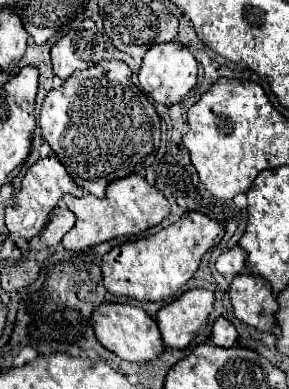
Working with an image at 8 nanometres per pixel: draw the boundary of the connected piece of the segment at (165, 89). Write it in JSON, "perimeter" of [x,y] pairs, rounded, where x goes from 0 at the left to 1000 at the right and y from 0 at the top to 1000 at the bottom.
{"perimeter":[[[606,105],[529,116],[495,147],[495,167],[481,183],[481,213],[488,213],[495,234],[516,239],[543,265],[599,270],[599,265],[626,260],[675,224],[675,213],[682,213],[682,157],[647,121],[633,121]]]}

